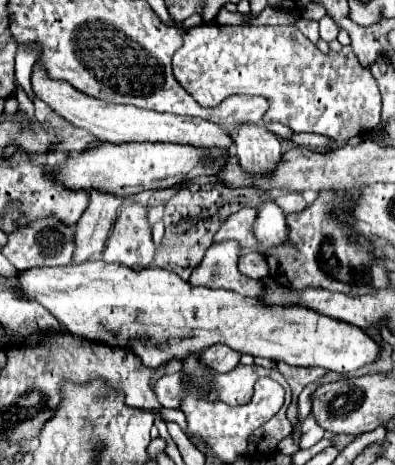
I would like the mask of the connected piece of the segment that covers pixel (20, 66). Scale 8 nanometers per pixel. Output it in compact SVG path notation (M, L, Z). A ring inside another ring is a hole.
M18 47L18 53L16 53L16 77L18 77L18 83L24 87L24 91L28 93L30 99L34 99L34 93L32 93L32 87L30 87L30 71L32 71L32 65L36 63L36 47Z

